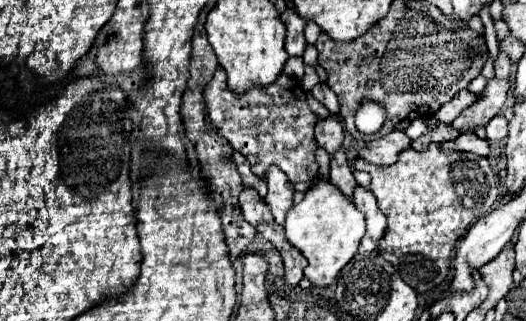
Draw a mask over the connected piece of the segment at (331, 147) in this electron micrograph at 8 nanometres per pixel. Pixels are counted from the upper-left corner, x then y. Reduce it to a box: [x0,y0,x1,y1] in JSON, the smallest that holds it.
[316,113,344,155]

